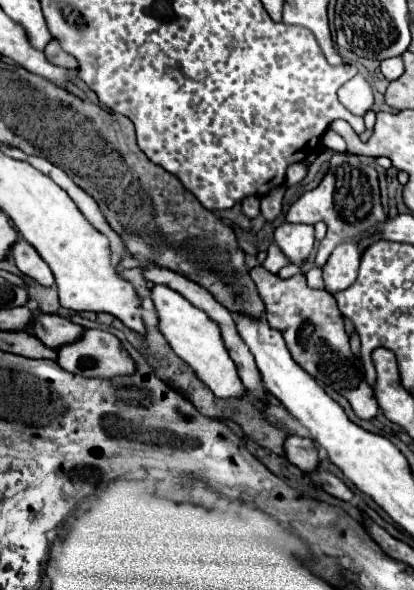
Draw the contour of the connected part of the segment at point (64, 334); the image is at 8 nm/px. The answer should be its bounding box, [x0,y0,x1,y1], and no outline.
[32,315,84,349]

